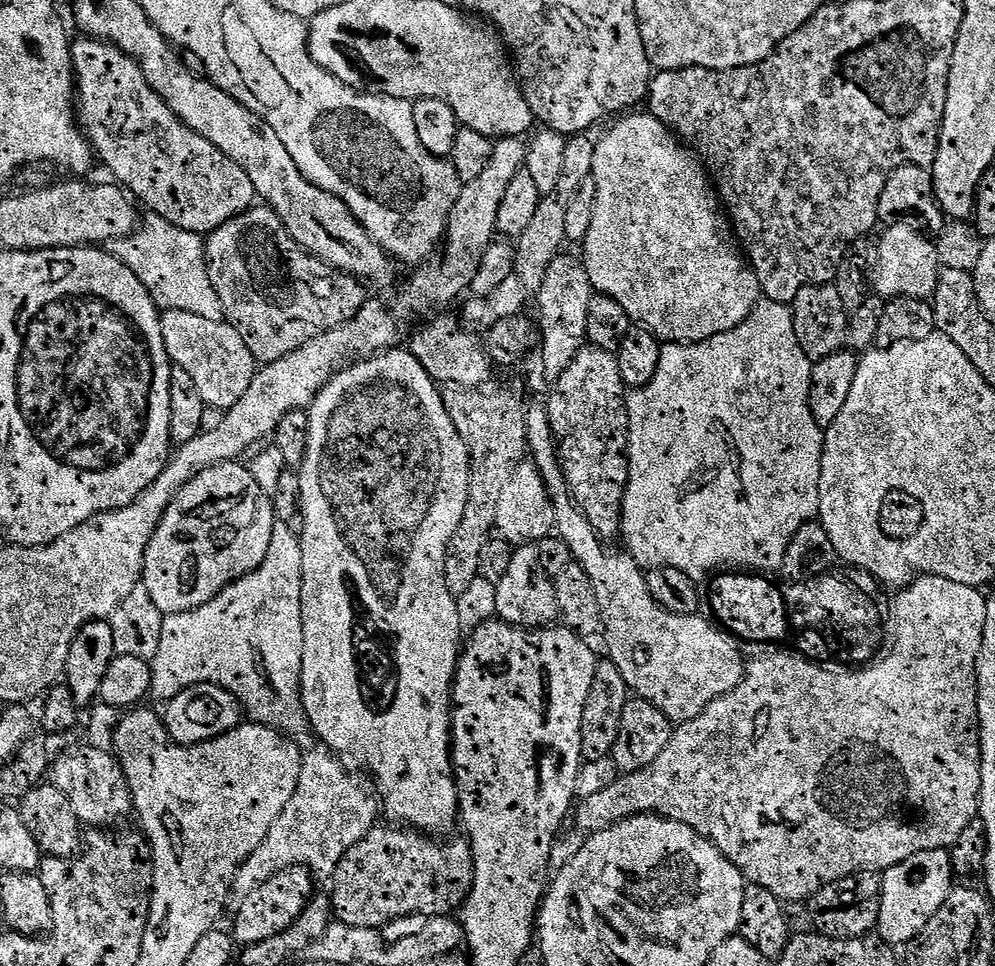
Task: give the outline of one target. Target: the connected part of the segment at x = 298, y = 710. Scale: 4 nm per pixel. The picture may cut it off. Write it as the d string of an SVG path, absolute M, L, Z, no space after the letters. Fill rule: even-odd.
M280 532L280 544L276 544L276 548L270 548L268 557L262 562L262 566L258 566L258 570L246 574L240 580L228 584L210 602L198 606L193 612L174 612L164 616L161 642L158 645L156 656L150 661L152 665L151 695L153 697L164 696L163 698L171 698L195 684L216 684L220 688L225 688L231 696L235 696L240 701L240 707L251 723L265 724L268 728L273 728L275 732L282 732L285 736L297 742L303 741L304 735L309 735L308 715L304 709L302 694L300 693L302 646L304 645L304 635L302 634L302 552L296 552L296 546L300 543L299 536L295 540L292 540L292 537L288 536L288 532Z

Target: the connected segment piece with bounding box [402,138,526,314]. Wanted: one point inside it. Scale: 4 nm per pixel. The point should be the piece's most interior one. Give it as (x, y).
(472, 224)

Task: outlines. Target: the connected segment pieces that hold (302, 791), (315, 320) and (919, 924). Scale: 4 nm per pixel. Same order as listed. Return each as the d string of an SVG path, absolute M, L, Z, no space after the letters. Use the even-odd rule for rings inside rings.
M316 746L313 752L303 753L294 798L290 798L286 810L278 814L262 846L258 846L238 870L240 894L234 898L237 905L246 902L257 886L274 878L274 874L282 874L282 870L307 868L313 877L331 878L346 850L362 842L370 829L377 827L382 804L373 785L363 775L351 776L344 767L345 761L327 747Z
M267 206L249 207L240 215L240 329L238 334L252 351L257 365L278 362L286 354L298 350L310 338L318 338L326 330L354 318L364 304L365 285L349 272L341 272L332 264L305 252L288 234L284 220Z
M947 848L926 850L906 858L901 864L883 873L884 881L880 884L880 909L876 912L876 924L880 939L893 946L907 946L942 910L942 902L946 902L954 887L954 869L952 853Z

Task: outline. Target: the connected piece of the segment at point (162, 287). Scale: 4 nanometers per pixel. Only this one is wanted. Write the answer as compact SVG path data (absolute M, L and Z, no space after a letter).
M148 214L145 217L145 220L143 217L135 231L129 233L128 236L110 240L106 244L107 251L117 256L130 270L134 270L134 274L140 279L141 289L148 293L151 303L157 304L160 310L176 310L176 292L178 292L180 296L194 300L194 308L198 308L198 315L202 318L223 321L222 298L218 298L218 290L214 290L214 282L210 282L210 274L208 273L205 237L198 232L182 230L178 226L166 222L166 218L161 216Z

